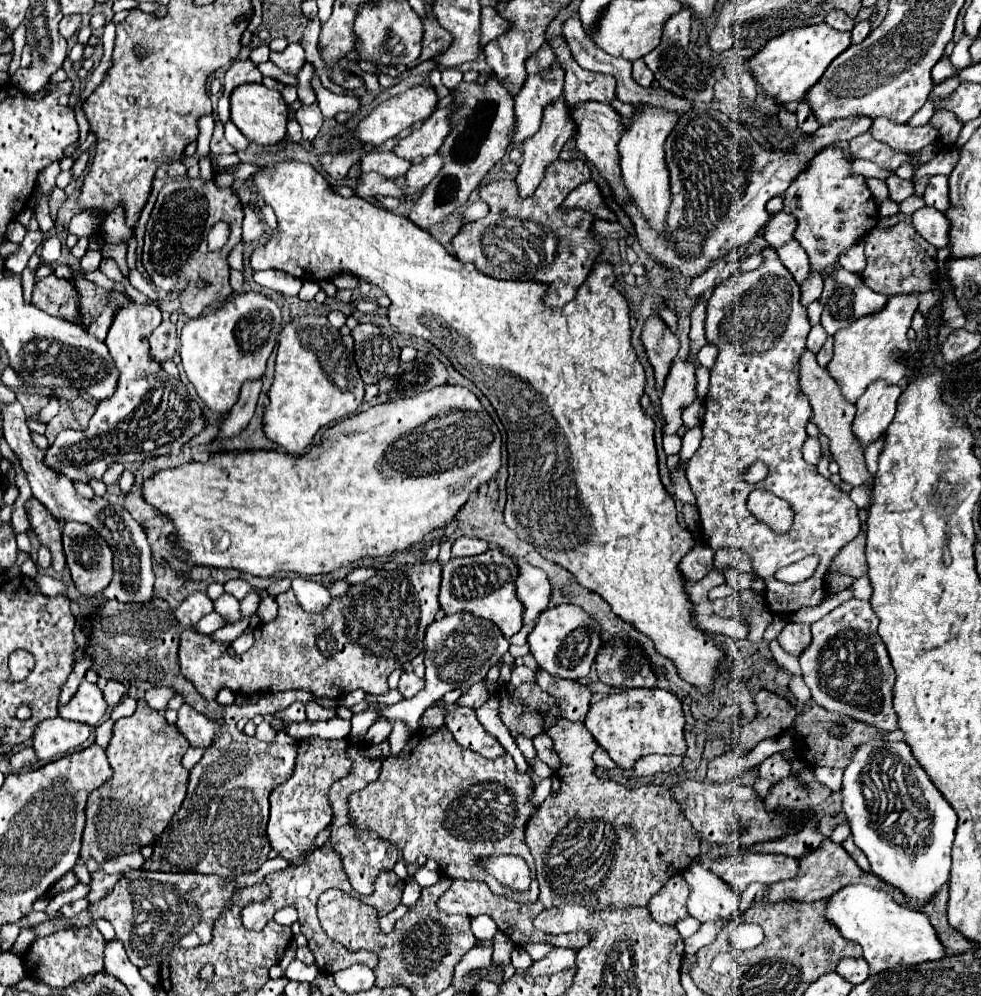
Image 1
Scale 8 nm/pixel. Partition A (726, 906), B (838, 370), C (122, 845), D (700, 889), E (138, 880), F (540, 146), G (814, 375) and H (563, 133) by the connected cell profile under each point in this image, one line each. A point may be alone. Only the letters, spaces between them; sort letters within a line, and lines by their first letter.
A D
B
C
E
F H
G

